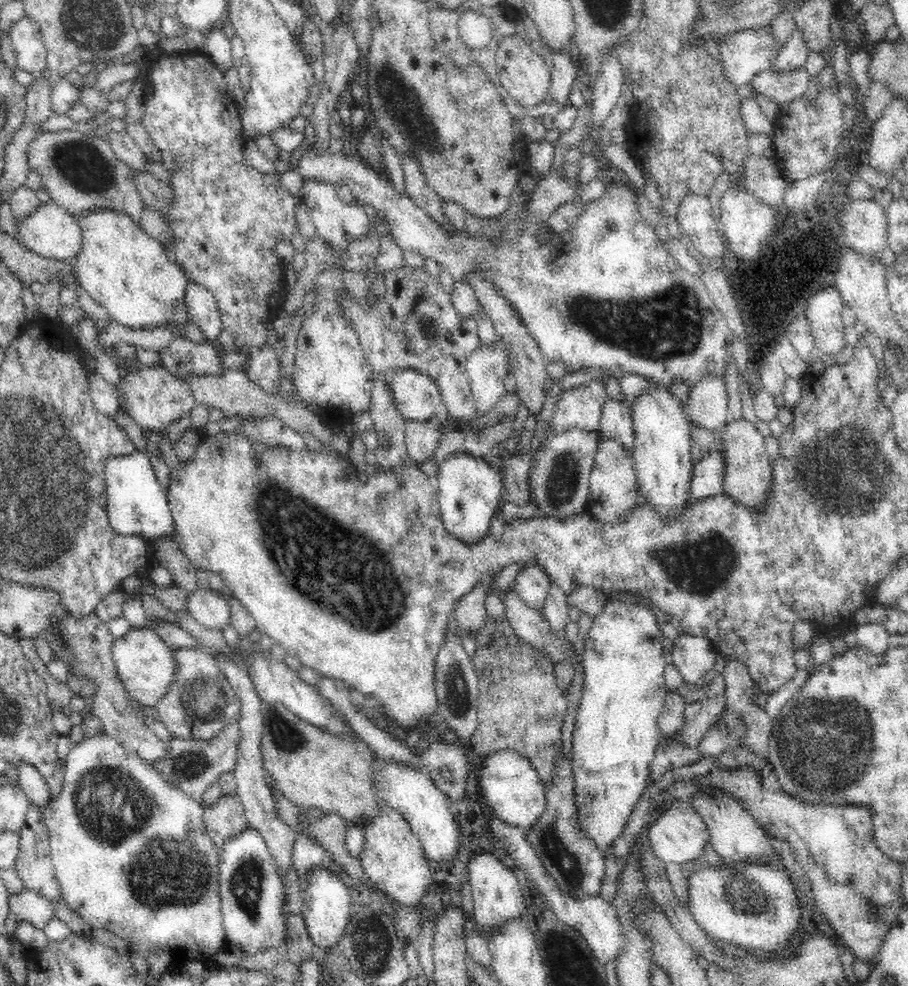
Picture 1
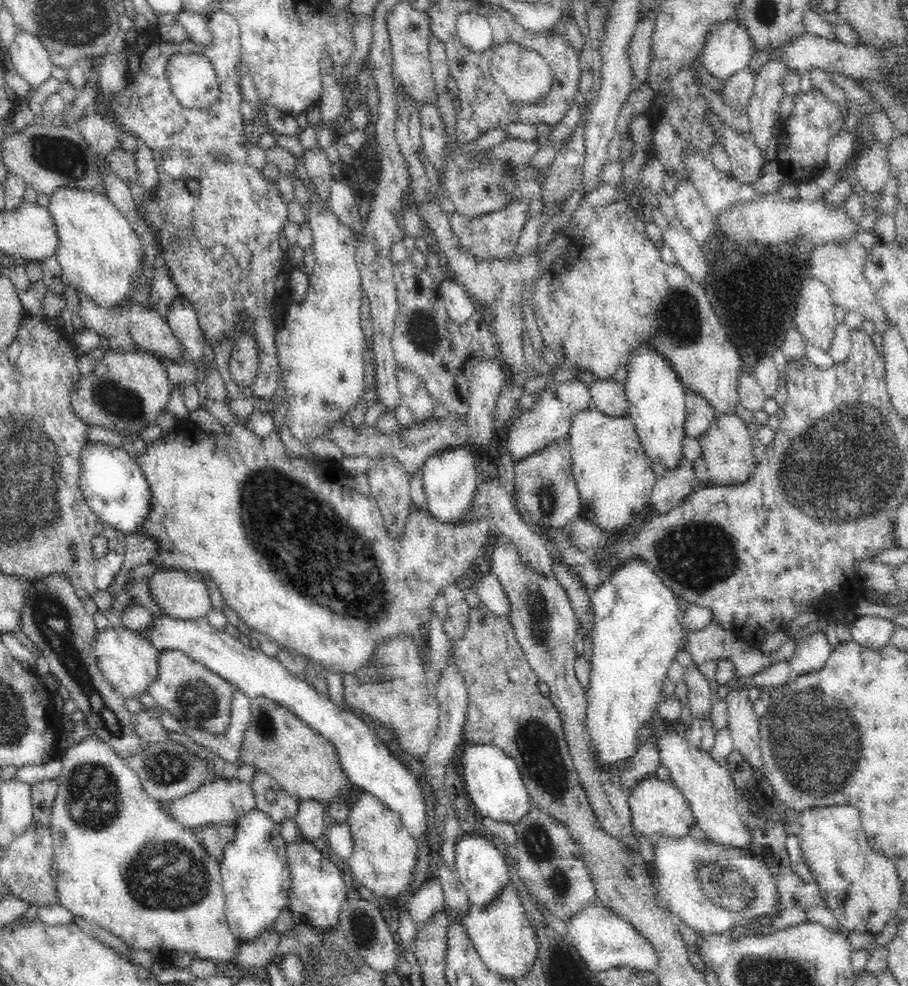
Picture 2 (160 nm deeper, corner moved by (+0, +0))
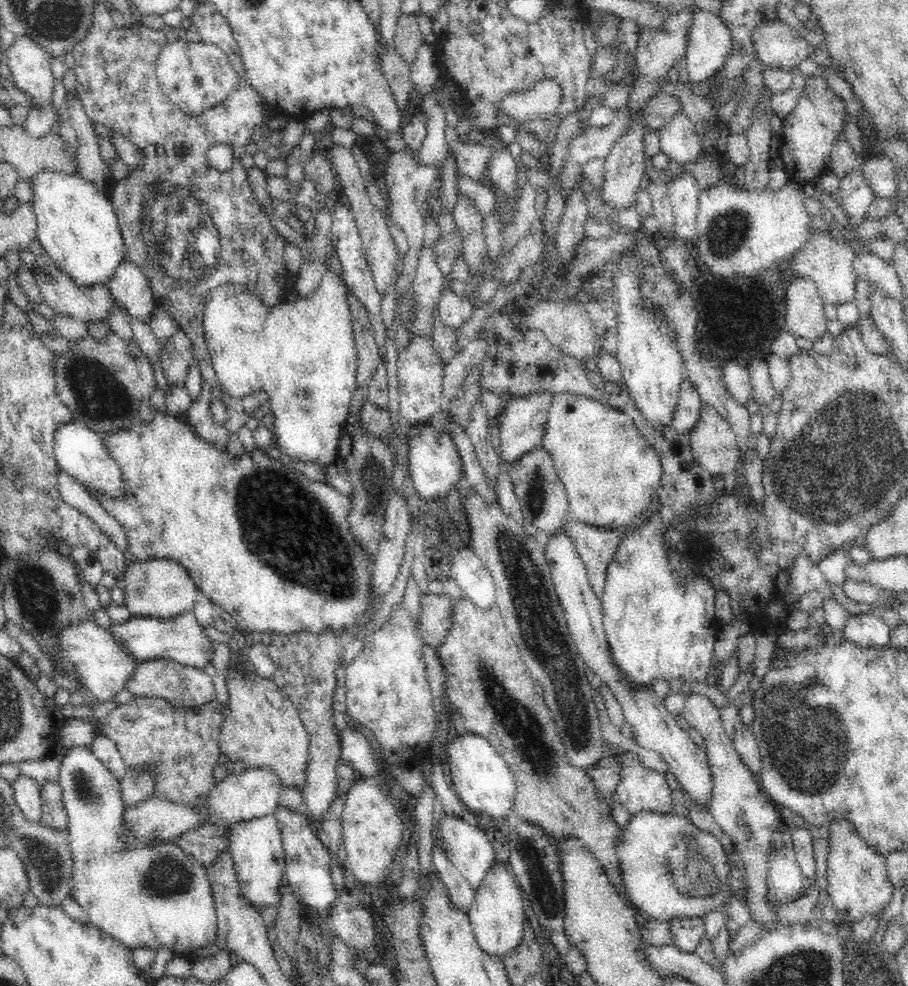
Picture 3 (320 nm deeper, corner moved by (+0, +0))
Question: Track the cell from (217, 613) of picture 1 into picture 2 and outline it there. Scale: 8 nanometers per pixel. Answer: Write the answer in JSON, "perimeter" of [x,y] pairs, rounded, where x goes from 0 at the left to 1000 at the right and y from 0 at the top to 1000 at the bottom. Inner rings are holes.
{"perimeter":[[[176,577],[165,584],[163,598],[182,623],[200,629],[229,626],[236,617],[225,588],[198,577]]]}

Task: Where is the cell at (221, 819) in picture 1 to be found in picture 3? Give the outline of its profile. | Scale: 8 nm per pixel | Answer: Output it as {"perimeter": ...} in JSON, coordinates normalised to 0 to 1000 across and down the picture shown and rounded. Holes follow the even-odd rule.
{"perimeter":[[[224,838],[192,850],[192,853],[205,865],[214,867],[220,875],[230,879],[238,874],[240,868],[249,864],[249,858],[252,858],[253,853],[252,842],[238,838]]]}

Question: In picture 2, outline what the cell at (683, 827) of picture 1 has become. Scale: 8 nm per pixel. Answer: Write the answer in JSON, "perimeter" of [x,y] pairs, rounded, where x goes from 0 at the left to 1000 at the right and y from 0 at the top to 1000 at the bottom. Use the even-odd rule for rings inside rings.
{"perimeter":[[[716,786],[695,800],[694,820],[697,825],[698,842],[714,852],[718,858],[727,852],[751,852],[760,848],[762,840],[769,835],[761,815],[753,809],[751,803],[739,792],[729,792],[724,786]]]}

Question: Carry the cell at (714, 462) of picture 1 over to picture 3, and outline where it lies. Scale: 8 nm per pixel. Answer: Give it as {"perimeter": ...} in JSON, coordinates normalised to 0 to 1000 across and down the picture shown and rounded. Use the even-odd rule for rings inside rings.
{"perimeter":[[[720,500],[713,511],[713,514],[704,521],[694,531],[681,534],[681,535],[665,535],[663,533],[656,533],[653,531],[645,531],[641,528],[629,527],[620,533],[620,544],[627,546],[638,562],[638,565],[642,568],[643,574],[646,576],[646,583],[649,584],[649,591],[652,598],[662,606],[664,603],[664,596],[666,595],[667,580],[670,580],[670,574],[672,570],[676,568],[678,564],[678,558],[683,556],[685,548],[689,542],[703,538],[707,531],[716,529],[722,521],[733,519],[730,513],[729,504],[726,500]]]}

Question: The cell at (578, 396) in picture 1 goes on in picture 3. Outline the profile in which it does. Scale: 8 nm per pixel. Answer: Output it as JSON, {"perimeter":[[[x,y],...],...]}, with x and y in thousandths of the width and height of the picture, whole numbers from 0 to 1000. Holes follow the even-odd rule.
{"perimeter":[[[597,397],[559,403],[558,412],[551,422],[551,463],[557,471],[575,465],[588,454],[598,454],[601,434],[604,434],[604,416],[610,408],[612,399]]]}

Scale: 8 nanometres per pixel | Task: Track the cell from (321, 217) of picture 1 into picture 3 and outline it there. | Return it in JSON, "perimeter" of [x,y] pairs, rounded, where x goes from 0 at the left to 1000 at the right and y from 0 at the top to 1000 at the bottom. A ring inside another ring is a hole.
{"perimeter":[[[368,248],[362,251],[361,256],[359,256],[359,262],[350,267],[355,276],[355,284],[352,284],[350,292],[338,301],[316,301],[308,308],[304,308],[300,312],[293,312],[281,300],[274,298],[272,294],[268,294],[265,290],[249,288],[248,290],[237,292],[232,296],[232,304],[227,306],[227,314],[225,314],[226,342],[228,343],[231,358],[233,358],[233,372],[238,376],[238,380],[240,380],[242,388],[251,397],[252,405],[257,402],[276,401],[285,396],[297,399],[297,406],[294,406],[292,414],[300,416],[300,420],[302,420],[301,444],[304,445],[311,462],[314,466],[317,462],[328,463],[333,468],[348,468],[358,472],[362,472],[370,465],[374,465],[372,462],[372,452],[376,448],[377,440],[380,438],[383,419],[393,392],[392,377],[394,375],[393,346],[391,345],[390,331],[388,330],[388,313],[385,313],[385,305],[383,305],[383,300],[387,298],[385,291],[381,287],[378,274],[374,274],[374,276],[365,274],[367,259],[371,259]]]}

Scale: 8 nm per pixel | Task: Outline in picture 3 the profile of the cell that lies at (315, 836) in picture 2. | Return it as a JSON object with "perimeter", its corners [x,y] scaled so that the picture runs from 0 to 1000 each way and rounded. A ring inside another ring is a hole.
{"perimeter":[[[302,643],[300,651],[295,655],[296,663],[304,676],[300,688],[301,692],[323,711],[324,716],[331,724],[331,730],[343,745],[343,769],[337,786],[339,792],[333,803],[335,812],[334,828],[343,837],[349,837],[355,833],[355,828],[366,816],[370,809],[368,795],[370,795],[370,780],[373,776],[374,758],[372,758],[372,740],[369,740],[372,727],[368,723],[366,708],[371,698],[369,681],[373,653],[368,643]]]}

